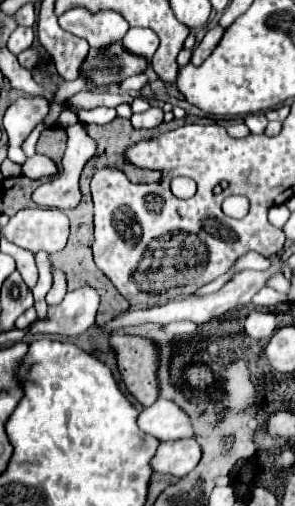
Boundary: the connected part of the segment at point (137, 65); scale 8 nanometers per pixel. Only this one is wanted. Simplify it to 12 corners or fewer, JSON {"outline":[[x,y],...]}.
{"outline":[[121,42],[89,50],[83,64],[93,86],[115,88],[141,74],[147,60]]}

